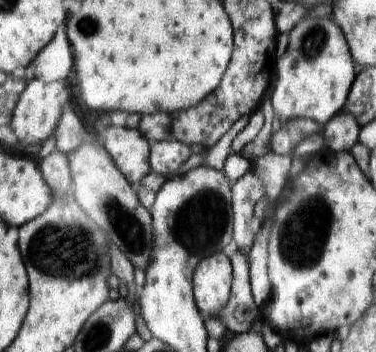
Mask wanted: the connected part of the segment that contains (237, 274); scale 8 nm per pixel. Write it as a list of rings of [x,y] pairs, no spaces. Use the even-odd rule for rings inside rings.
[[[237,250],[229,256],[232,265],[231,297],[217,315],[219,319],[223,319],[227,329],[236,335],[249,331],[261,313],[250,286],[250,265],[247,254],[248,252]]]

